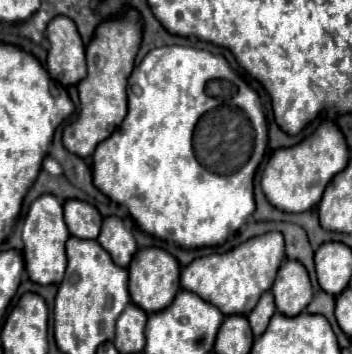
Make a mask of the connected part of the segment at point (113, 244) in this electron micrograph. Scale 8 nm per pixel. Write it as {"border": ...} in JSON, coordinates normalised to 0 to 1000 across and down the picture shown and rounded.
{"border":[[[304,610],[293,621],[293,644],[287,644],[287,661],[276,678],[315,718],[327,746],[338,746],[349,757],[361,757],[378,718],[389,712],[389,689],[384,689],[372,650],[332,610]]]}

